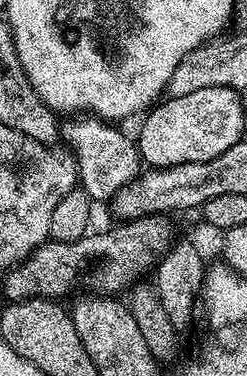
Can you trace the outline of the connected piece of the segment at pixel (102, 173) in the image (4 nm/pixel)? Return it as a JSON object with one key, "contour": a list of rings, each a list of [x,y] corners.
{"contour":[[[76,114],[62,120],[59,125],[59,135],[77,158],[77,176],[79,185],[89,200],[93,203],[112,202],[113,196],[120,189],[127,187],[143,172],[141,152],[137,150],[136,140],[124,133],[124,128],[113,123],[106,123],[102,119],[90,114]]]}

